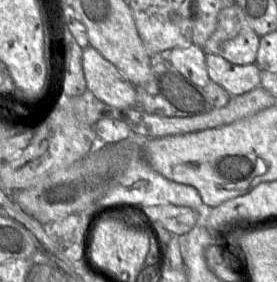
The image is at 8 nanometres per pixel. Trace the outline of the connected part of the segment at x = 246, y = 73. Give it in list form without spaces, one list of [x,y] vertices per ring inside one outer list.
[[[205,55],[208,76],[232,96],[242,95],[261,86],[261,69],[256,63],[235,65],[221,56]]]

